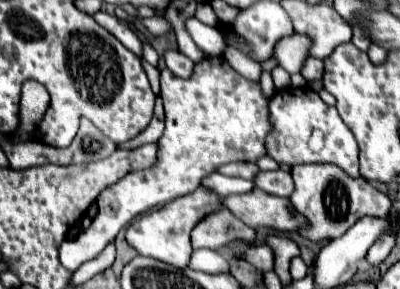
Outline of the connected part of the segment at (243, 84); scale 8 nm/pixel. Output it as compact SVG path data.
M204 57L194 65L194 73L188 79L180 79L172 71L162 69L160 97L166 111L166 129L156 143L156 165L124 175L116 185L110 185L98 195L98 215L92 225L74 241L64 241L60 247L60 263L68 271L76 271L82 263L98 257L136 215L194 193L202 179L220 165L234 161L256 163L266 155L264 139L272 131L268 117L270 99L262 93L258 81L242 77L224 57Z

